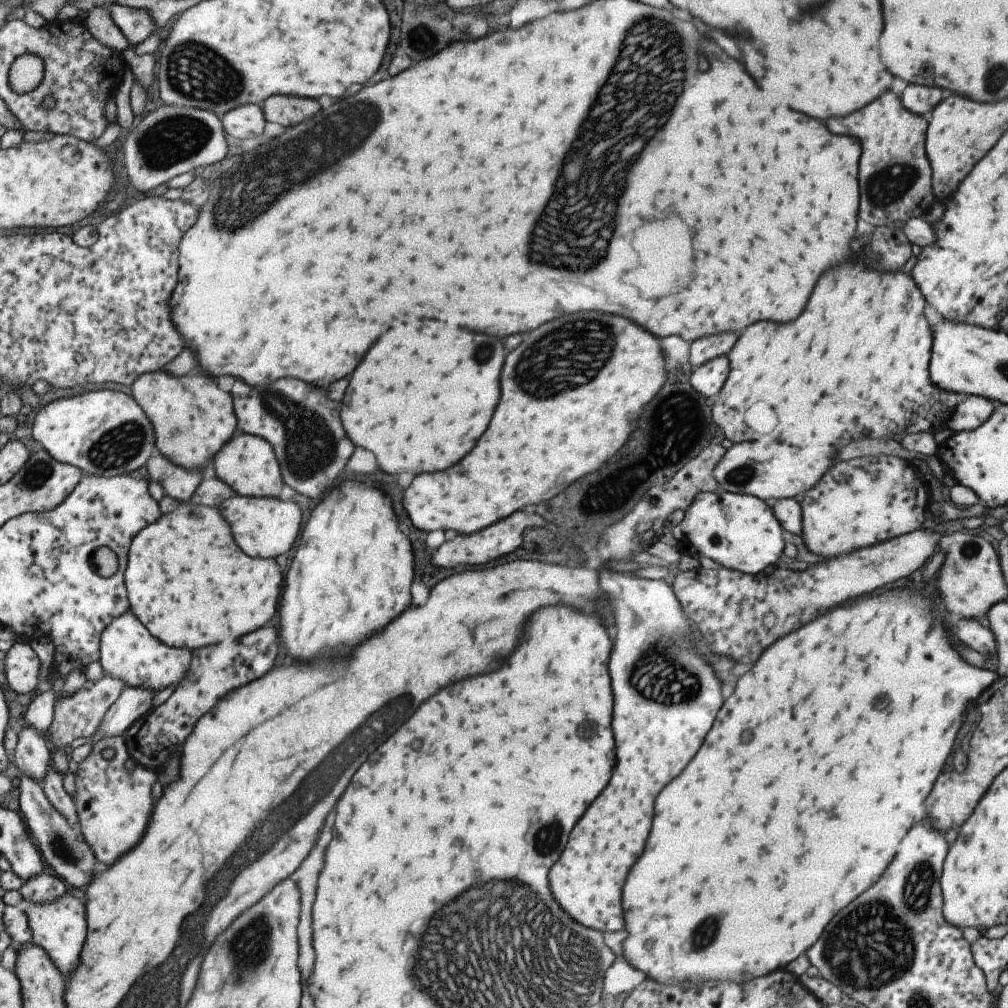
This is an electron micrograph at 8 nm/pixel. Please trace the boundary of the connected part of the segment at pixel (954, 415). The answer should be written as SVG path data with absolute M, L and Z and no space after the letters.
M968 396L949 415L945 425L951 432L970 431L979 428L993 412L990 402L980 396Z

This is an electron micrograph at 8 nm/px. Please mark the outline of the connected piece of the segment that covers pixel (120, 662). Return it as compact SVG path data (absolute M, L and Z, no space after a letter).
M125 610L101 631L98 660L104 674L121 680L125 687L139 686L151 692L159 692L181 682L189 668L191 656L185 648L169 648L157 638L151 638L133 612Z

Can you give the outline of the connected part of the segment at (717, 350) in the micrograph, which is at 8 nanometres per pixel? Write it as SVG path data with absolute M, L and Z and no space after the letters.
M715 334L715 336L707 336L707 338L699 338L695 342L691 342L689 346L689 358L687 366L699 366L703 363L717 358L719 356L726 356L726 354L733 348L735 342L735 334Z

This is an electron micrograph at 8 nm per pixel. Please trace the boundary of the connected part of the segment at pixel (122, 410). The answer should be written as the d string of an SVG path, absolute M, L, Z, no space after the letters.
M109 389L89 390L68 398L59 398L36 413L32 424L32 437L43 450L61 463L76 466L82 473L110 477L130 474L145 465L155 451L155 436L145 412L137 406L134 398Z

